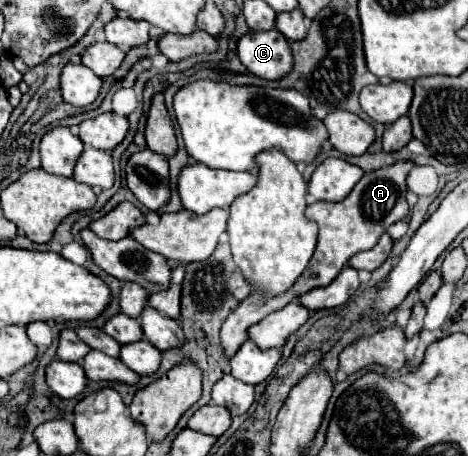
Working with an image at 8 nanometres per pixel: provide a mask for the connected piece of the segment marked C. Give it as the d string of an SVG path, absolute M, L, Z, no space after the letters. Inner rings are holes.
M247 30L237 40L237 56L241 64L255 76L277 80L289 74L293 66L287 38L273 30Z

